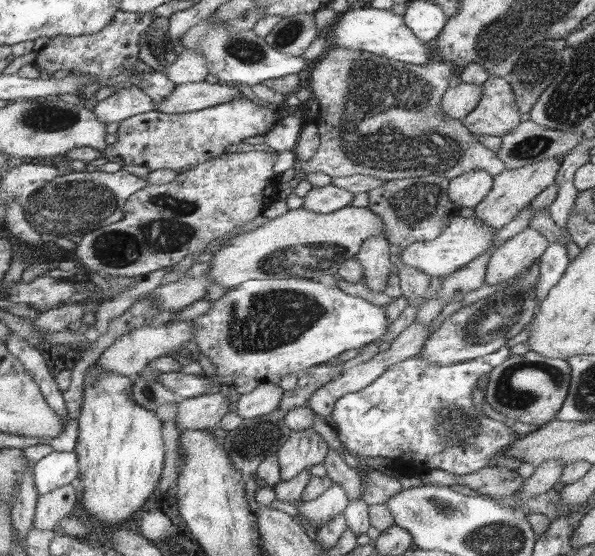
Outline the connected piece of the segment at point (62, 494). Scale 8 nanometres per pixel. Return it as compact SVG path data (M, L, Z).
M72 484L58 487L46 495L38 495L33 527L40 531L55 530L74 511L79 496L80 489L74 488Z

